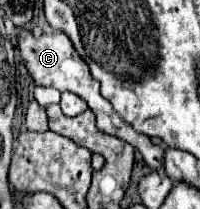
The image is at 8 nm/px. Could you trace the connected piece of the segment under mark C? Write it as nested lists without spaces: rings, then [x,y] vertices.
[[[19,31],[17,35],[17,41],[19,41],[19,51],[21,51],[21,59],[29,71],[29,75],[33,77],[35,85],[45,85],[45,87],[55,87],[59,89],[61,93],[63,91],[71,91],[75,95],[79,95],[81,99],[85,99],[87,107],[95,113],[95,119],[97,119],[97,129],[101,133],[107,133],[107,135],[113,135],[117,139],[123,139],[127,141],[129,145],[133,145],[145,159],[145,163],[153,169],[153,171],[159,171],[163,173],[163,167],[161,167],[161,161],[163,161],[163,147],[161,145],[155,145],[151,143],[151,139],[143,133],[137,133],[131,125],[123,123],[119,119],[119,115],[115,113],[115,109],[111,107],[111,103],[107,99],[101,97],[99,93],[99,81],[91,77],[91,71],[89,71],[89,65],[77,55],[75,47],[69,43],[67,35],[63,31],[53,31],[53,33],[43,33],[39,37],[35,37],[31,31]]]

